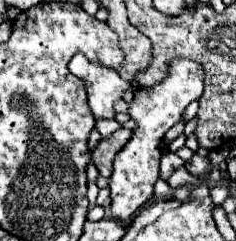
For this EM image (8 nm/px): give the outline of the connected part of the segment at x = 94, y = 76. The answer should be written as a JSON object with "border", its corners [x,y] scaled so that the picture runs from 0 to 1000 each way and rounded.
{"border":[[[314,228],[288,286],[364,344],[373,427],[398,494],[483,494],[483,427],[517,411],[525,378],[551,361],[517,320],[424,261],[381,261],[356,228]]]}

